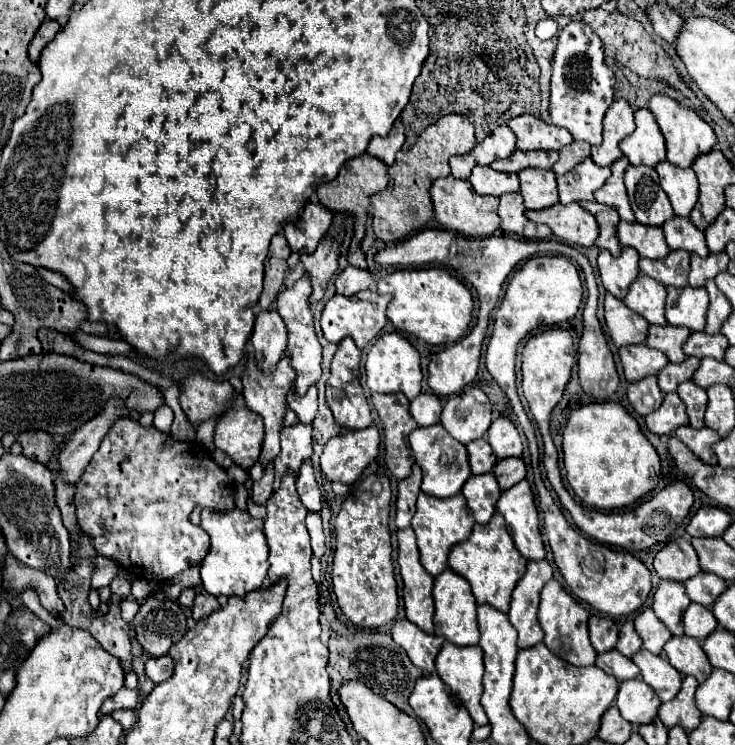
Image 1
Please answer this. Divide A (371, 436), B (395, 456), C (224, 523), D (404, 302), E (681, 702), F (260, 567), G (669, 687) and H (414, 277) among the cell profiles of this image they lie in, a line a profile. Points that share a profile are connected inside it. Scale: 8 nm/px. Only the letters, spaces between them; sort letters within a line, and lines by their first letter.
A
B
C F
D H
E
G

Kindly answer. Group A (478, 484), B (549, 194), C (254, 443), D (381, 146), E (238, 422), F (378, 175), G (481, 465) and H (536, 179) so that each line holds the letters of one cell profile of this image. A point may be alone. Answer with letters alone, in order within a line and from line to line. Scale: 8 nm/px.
A
B H
C E
D
F
G

